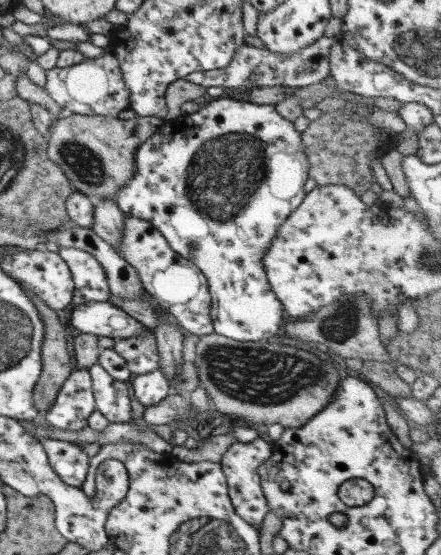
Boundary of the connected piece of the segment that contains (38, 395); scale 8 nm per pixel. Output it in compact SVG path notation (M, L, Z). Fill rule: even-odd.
M16 282L23 290L25 294L35 303L39 314L42 316L44 325L45 325L45 336L41 351L42 358L42 373L38 378L37 384L34 388L33 393L33 402L34 407L38 410L40 417L45 416L46 412L53 406L53 403L56 402L57 395L63 386L63 383L69 376L71 376L72 370L74 369L74 362L67 352L67 340L69 338L69 329L66 328L59 321L59 316L57 315L56 310L53 310L50 306L47 306L40 298L37 298L30 290L21 285L21 283Z

